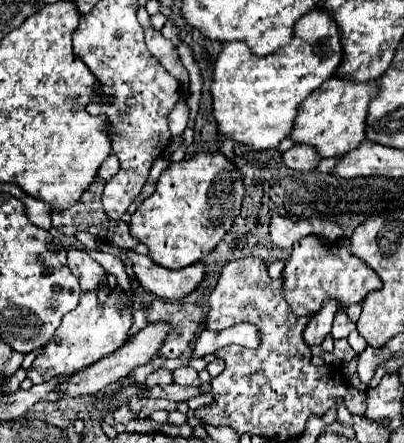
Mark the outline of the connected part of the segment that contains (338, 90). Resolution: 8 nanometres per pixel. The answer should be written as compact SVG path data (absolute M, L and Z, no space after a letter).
M337 76L329 78L321 88L317 88L309 98L305 98L297 108L297 118L289 138L293 144L311 144L321 158L341 156L365 140L365 112L369 100L377 92L375 82L351 84Z

